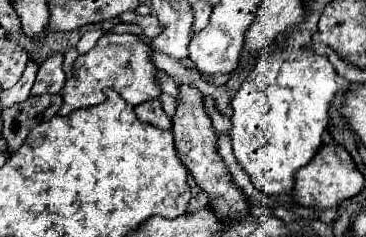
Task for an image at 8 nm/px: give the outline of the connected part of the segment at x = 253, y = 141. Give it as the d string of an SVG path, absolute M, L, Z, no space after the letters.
M294 32L282 48L264 54L254 66L254 70L240 84L232 100L234 116L230 136L234 144L234 156L242 170L250 176L252 184L268 196L284 196L292 192L294 174L302 166L306 166L312 160L312 156L316 156L322 144L322 134L328 128L328 108L338 90L336 70L326 56L318 56L314 52L304 50L310 42L312 36L308 32Z

